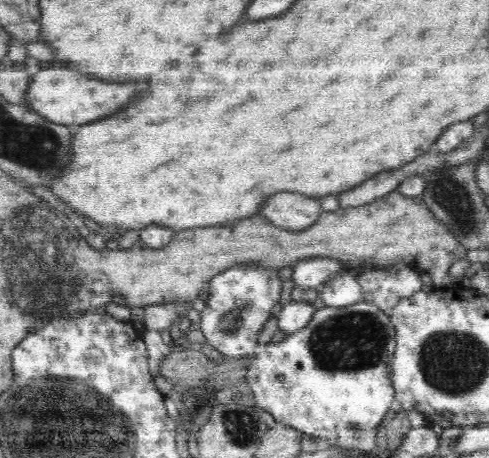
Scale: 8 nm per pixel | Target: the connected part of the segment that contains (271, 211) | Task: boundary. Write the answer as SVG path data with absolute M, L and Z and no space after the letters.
M276 193L266 203L260 205L259 215L264 216L270 223L286 231L302 231L318 221L322 213L320 200L306 197L302 193Z

